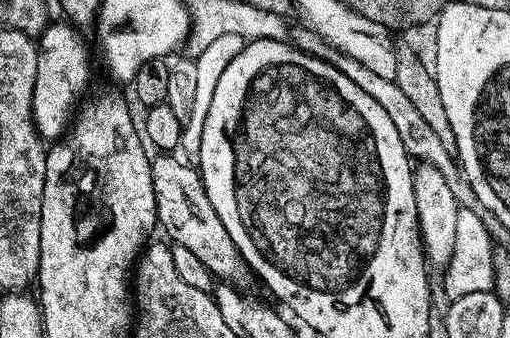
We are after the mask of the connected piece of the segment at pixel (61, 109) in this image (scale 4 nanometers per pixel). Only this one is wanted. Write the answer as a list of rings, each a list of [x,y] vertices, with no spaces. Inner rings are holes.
[[[50,22],[39,36],[33,120],[45,141],[57,141],[66,134],[78,106],[77,98],[84,93],[85,86],[89,83],[89,51],[81,40],[82,32],[68,22],[60,22]]]

